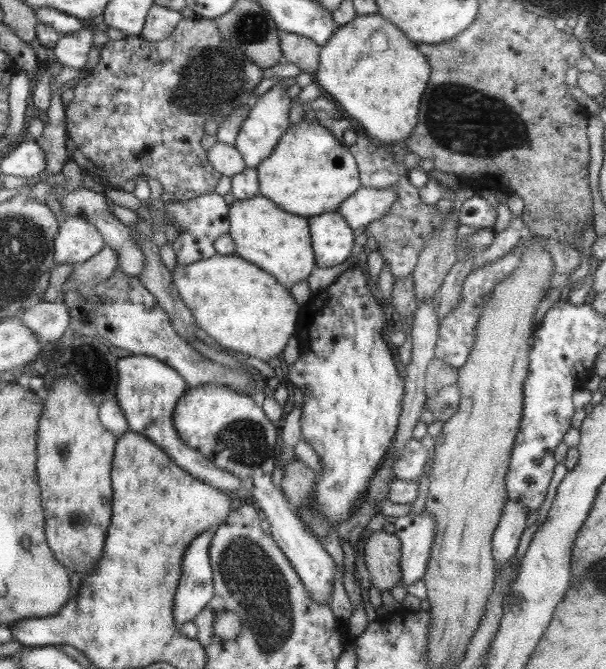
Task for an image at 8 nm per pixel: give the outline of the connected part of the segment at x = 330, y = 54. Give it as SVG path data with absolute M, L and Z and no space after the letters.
M377 13L355 15L350 22L337 26L331 37L320 46L318 67L313 73L321 93L333 98L351 118L357 118L369 138L393 142L409 138L419 116L420 100L428 86L427 59L411 46L407 35L395 24Z

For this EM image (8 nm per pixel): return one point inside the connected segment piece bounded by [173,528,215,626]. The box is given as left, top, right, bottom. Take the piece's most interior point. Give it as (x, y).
(196, 584)

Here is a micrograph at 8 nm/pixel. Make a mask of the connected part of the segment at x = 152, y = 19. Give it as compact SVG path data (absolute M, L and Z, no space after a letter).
M154 4L144 18L139 37L149 42L159 42L167 38L179 24L185 12Z

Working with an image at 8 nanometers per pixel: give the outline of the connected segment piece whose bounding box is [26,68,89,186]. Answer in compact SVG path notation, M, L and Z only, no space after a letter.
M85 68L80 69L78 77L67 80L58 87L56 92L53 93L53 96L51 96L51 106L46 110L47 121L45 122L45 130L43 130L43 134L36 139L37 144L41 146L41 150L45 152L47 168L45 168L41 174L37 174L37 176L26 178L28 185L33 186L37 183L45 182L47 176L60 172L62 165L69 158L65 146L64 106L59 100L61 93L63 93L65 89L73 89L79 81L83 80L88 71L89 70Z

